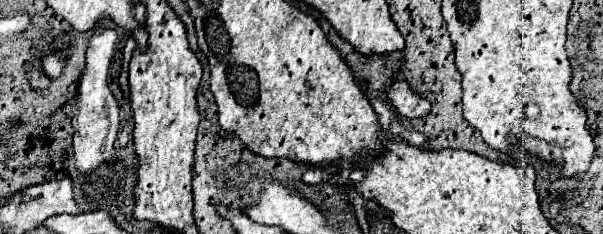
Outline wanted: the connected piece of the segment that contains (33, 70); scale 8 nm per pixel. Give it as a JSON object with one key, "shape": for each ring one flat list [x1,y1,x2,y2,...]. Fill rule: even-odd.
{"shape":[[27,65,25,69,27,69,27,75,29,75,31,89,35,89,35,91,47,91,49,89,51,79,45,75,43,69,37,69,37,67,31,67,31,65]]}

